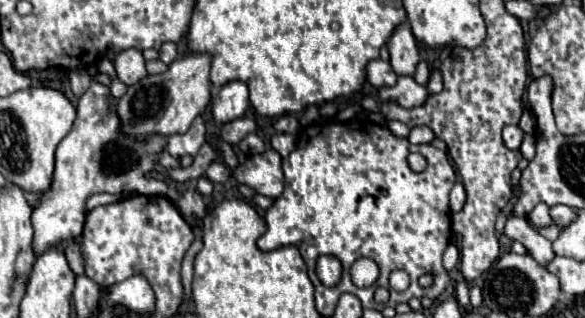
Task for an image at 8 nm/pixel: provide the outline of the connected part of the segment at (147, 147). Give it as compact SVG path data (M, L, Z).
M93 81L85 95L79 97L73 129L57 145L53 185L47 193L41 195L41 205L35 207L31 215L35 229L33 247L37 255L57 245L59 241L67 241L83 231L85 199L93 193L105 191L119 195L121 191L135 191L141 195L163 195L171 201L177 201L181 197L181 193L175 191L169 183L145 177L147 171L155 169L157 155L161 151L161 137L153 137L153 141L147 141L145 145L137 145L137 141L121 137L121 133L117 133L119 121L113 113L115 103L117 101L109 95L107 85L97 81Z

